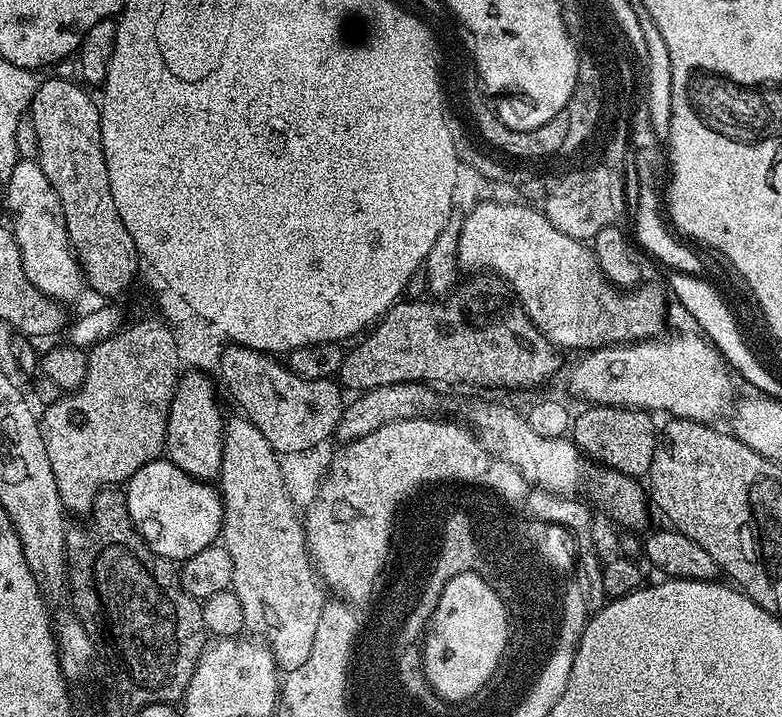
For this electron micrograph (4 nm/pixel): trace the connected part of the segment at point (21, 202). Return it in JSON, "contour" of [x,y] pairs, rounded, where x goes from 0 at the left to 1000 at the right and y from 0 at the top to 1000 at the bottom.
{"contour":[[[26,222],[8,254],[8,262],[10,290],[15,294],[13,317],[26,344],[33,388],[38,388],[38,393],[43,393],[43,399],[65,418],[83,421],[82,418],[100,417],[110,407],[107,379],[92,347],[79,282],[69,259],[64,259],[64,248],[59,248],[46,223]]]}

